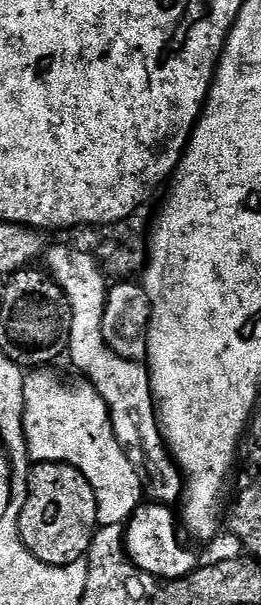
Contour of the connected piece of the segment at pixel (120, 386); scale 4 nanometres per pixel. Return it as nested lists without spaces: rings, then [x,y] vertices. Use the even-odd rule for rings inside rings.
[[[50,245],[43,255],[43,266],[49,277],[63,288],[71,308],[67,358],[73,361],[74,368],[85,377],[82,379],[93,387],[108,407],[112,431],[139,476],[144,497],[158,505],[174,505],[173,502],[184,493],[184,478],[162,440],[148,367],[116,355],[103,336],[109,283],[98,259],[96,262],[85,250]]]

